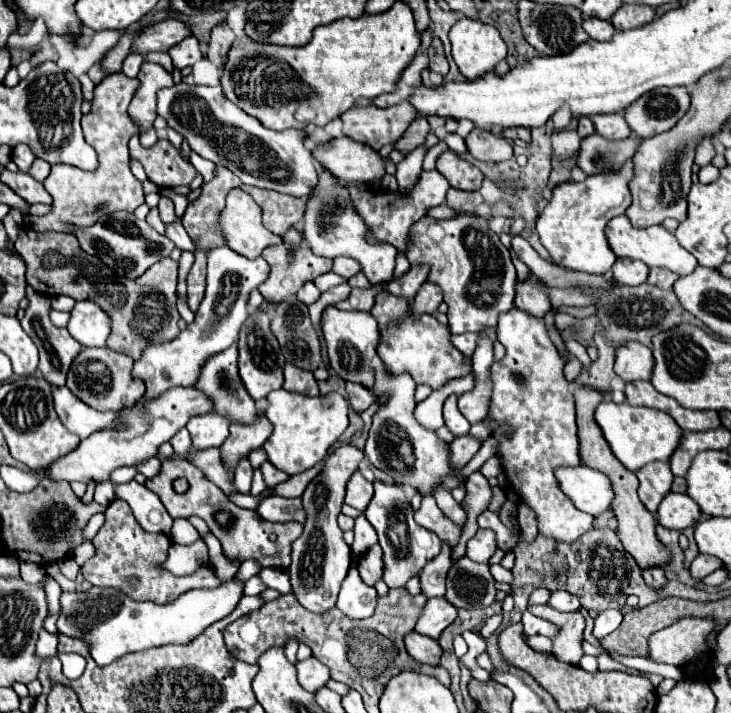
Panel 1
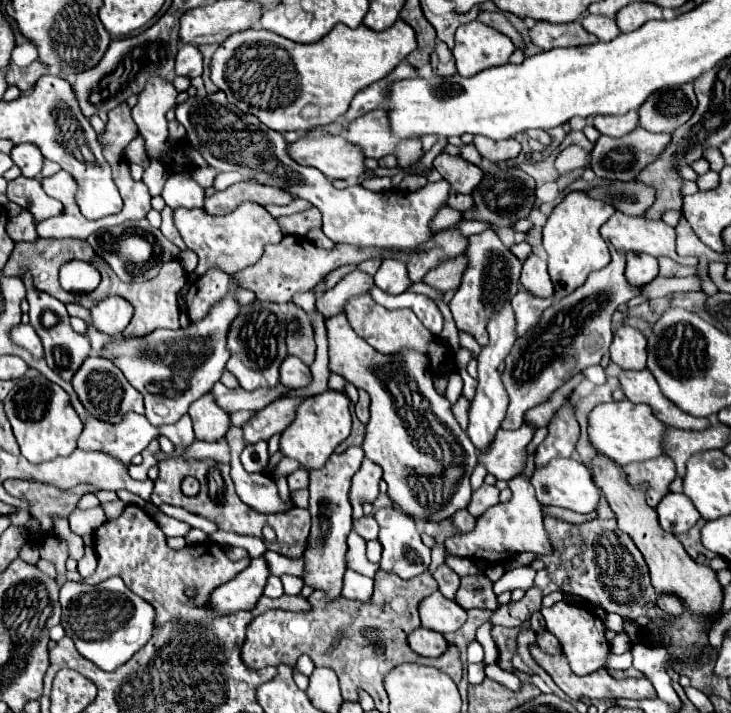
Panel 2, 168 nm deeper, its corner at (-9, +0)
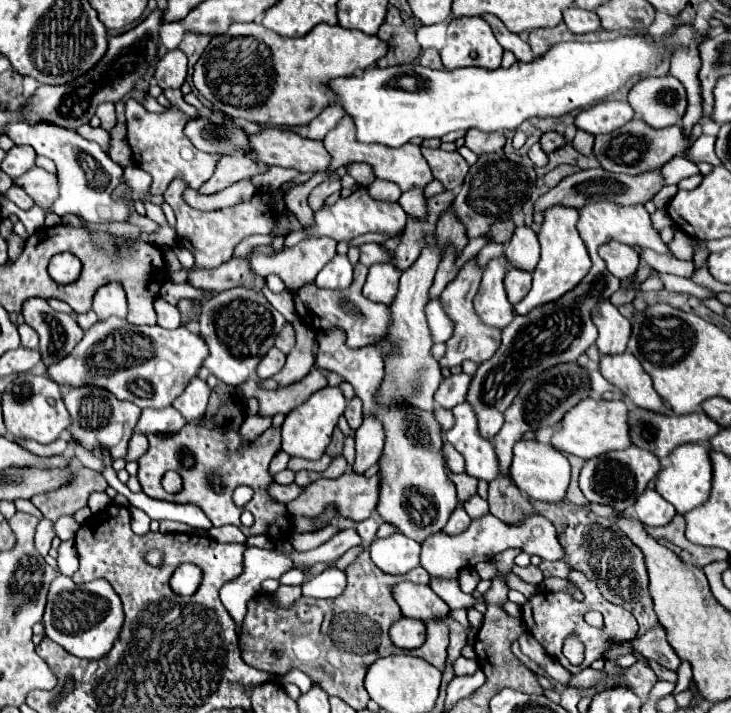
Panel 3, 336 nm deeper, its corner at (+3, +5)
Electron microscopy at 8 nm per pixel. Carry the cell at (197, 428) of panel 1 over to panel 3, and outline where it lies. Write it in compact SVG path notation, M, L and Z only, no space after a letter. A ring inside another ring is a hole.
M194 376L186 390L178 396L178 400L172 404L176 410L182 412L182 416L190 422L190 420L198 420L204 416L206 412L206 406L208 406L208 400L210 400L210 386L200 380L198 376Z

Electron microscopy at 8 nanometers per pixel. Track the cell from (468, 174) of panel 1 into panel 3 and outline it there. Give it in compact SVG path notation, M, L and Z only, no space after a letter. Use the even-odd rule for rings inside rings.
M422 148L422 154L426 162L432 168L432 174L436 180L442 182L446 190L454 190L460 186L468 174L468 164L458 152L444 152L434 148Z

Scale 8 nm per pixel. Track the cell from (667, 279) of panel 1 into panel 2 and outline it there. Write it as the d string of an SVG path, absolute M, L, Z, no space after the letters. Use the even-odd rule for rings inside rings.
M660 257L660 277L688 277L696 275L696 267L684 267L668 257Z

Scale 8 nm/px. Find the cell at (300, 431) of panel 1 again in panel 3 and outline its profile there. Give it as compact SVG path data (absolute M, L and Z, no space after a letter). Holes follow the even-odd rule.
M322 388L318 392L314 392L304 404L300 404L298 408L294 408L284 424L282 424L282 450L288 452L290 456L298 456L298 458L306 458L306 460L318 460L326 446L330 444L330 436L332 430L338 424L338 418L344 414L346 408L346 398L342 394L340 388Z

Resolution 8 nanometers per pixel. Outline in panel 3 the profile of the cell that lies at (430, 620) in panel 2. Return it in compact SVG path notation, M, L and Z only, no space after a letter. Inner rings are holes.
M400 582L392 586L392 596L400 606L402 614L416 620L430 620L430 618L446 618L450 608L440 600L428 584L412 584Z

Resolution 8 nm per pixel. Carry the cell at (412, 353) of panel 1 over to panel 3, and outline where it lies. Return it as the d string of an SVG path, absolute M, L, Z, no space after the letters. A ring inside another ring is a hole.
M360 262L354 266L354 280L346 290L324 290L324 288L318 288L316 282L304 284L304 288L300 288L300 292L296 292L296 296L292 296L296 314L304 320L304 310L306 310L310 316L310 326L318 332L340 328L346 334L346 344L350 348L362 348L362 346L380 342L380 338L384 338L384 334L390 326L390 308L384 304L370 302L362 296L364 282L360 280L360 272L366 272L364 268L366 266Z

